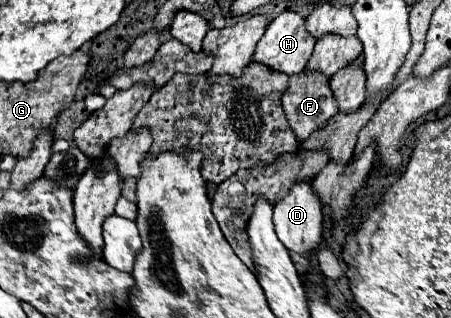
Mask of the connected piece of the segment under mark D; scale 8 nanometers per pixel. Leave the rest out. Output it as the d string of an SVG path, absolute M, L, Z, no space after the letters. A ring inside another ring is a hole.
M309 182L295 184L291 188L291 192L283 200L279 200L275 204L275 208L273 208L273 222L275 222L275 230L277 230L277 236L283 242L283 246L287 250L291 250L291 252L297 252L305 260L309 260L311 252L321 244L321 234L323 234L321 202L319 202L319 198L313 192Z

